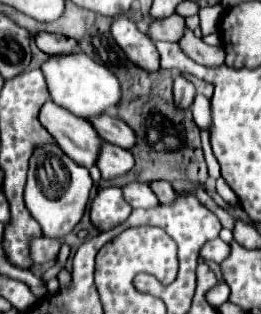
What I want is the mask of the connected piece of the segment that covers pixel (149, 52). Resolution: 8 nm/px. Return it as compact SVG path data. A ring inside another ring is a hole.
M117 17L113 21L111 35L133 65L143 71L159 71L161 65L155 43L147 39L147 35L141 33L133 21L129 21L127 17Z

